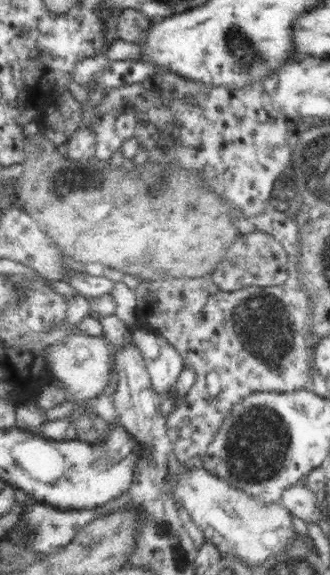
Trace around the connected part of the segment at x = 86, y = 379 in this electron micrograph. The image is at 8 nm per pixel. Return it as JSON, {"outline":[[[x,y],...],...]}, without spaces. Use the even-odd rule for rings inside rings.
{"outline":[[[78,329],[68,330],[65,341],[53,343],[45,349],[45,359],[52,377],[63,381],[72,403],[93,399],[111,390],[114,380],[113,347],[102,336],[89,336]]]}

